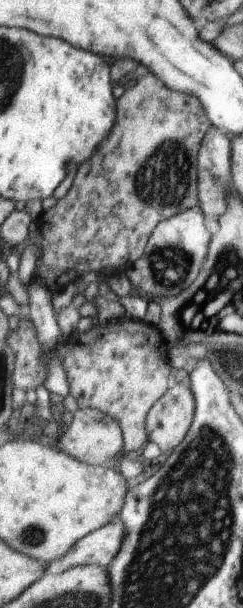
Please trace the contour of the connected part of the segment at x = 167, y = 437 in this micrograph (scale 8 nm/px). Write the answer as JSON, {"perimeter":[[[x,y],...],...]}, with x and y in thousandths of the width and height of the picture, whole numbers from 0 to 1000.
{"perimeter":[[[745,628],[708,632],[700,641],[621,668],[597,711],[613,727],[638,729],[663,743],[712,742],[770,717],[807,679],[798,645]]]}

